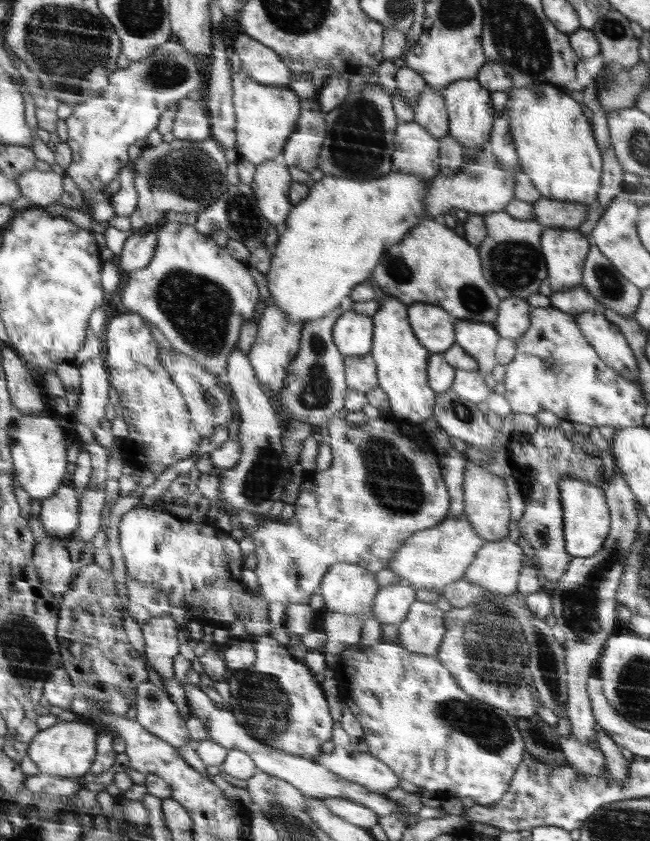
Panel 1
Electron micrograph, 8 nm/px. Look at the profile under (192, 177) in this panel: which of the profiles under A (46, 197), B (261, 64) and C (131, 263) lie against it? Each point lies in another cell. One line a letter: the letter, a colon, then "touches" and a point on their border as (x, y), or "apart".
A: apart
B: apart
C: touches (144, 230)

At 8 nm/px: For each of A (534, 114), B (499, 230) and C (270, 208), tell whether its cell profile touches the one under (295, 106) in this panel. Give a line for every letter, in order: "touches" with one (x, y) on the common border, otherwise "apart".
A: apart
B: apart
C: touches (265, 161)

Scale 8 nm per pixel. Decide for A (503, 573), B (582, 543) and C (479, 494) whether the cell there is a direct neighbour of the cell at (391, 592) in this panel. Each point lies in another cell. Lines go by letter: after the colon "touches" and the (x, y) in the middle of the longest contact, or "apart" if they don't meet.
A: apart
B: apart
C: apart

